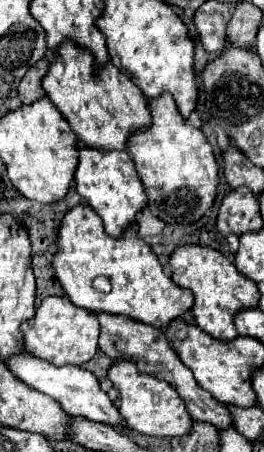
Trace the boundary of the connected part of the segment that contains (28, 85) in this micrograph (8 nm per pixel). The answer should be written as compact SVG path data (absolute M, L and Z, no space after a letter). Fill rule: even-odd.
M41 58L33 68L29 68L29 72L21 78L19 86L17 86L17 94L21 98L23 104L31 104L35 102L37 98L41 98L45 92L41 88L41 78L47 74L47 66L49 66L49 60L47 58Z

